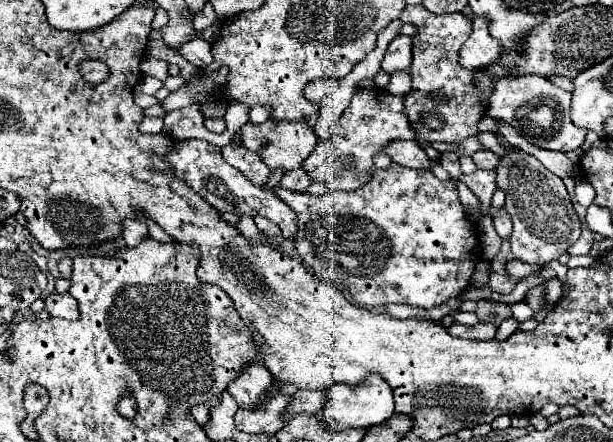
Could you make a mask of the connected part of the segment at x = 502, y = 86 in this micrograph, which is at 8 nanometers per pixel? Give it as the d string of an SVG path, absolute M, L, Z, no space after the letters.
M522 75L522 77L492 77L492 95L490 95L490 105L488 105L488 115L492 119L502 119L516 127L522 137L528 139L528 143L540 147L540 149L550 149L550 151L576 151L584 143L586 131L580 127L574 127L570 121L570 99L572 95L556 85L552 85L546 77L540 75Z

